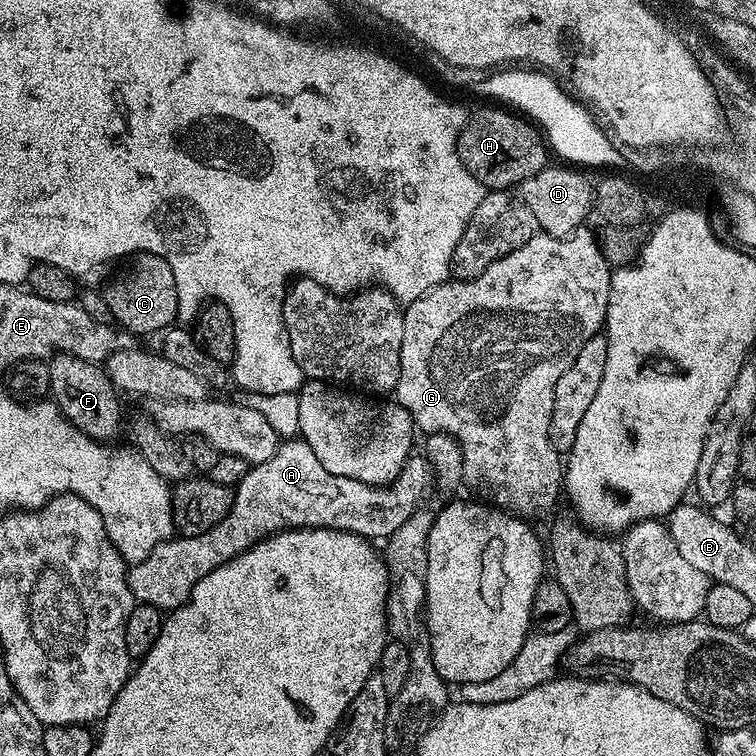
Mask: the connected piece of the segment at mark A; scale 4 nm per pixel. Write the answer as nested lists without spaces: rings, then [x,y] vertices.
[[[302,438],[296,440],[285,439],[274,454],[274,458],[266,458],[266,462],[254,464],[249,467],[246,478],[236,485],[232,497],[232,505],[226,518],[206,534],[197,536],[177,535],[170,540],[164,540],[142,562],[131,565],[128,570],[128,585],[132,591],[133,601],[149,604],[161,610],[180,608],[192,596],[194,586],[210,570],[218,570],[226,562],[238,558],[242,553],[255,546],[267,536],[276,532],[287,532],[301,528],[329,528],[353,532],[373,542],[387,541],[389,536],[417,511],[420,499],[428,492],[428,476],[430,480],[430,465],[427,459],[412,458],[407,461],[406,467],[398,474],[393,484],[381,486],[358,482],[354,478],[342,478],[338,474],[330,474],[322,462],[314,455],[314,450]]]

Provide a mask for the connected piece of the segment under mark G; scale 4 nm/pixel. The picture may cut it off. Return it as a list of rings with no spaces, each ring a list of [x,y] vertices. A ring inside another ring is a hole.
[[[577,230],[568,236],[545,236],[538,234],[526,242],[526,246],[518,246],[510,254],[498,258],[478,278],[473,280],[457,280],[449,278],[436,285],[424,296],[418,297],[412,304],[404,308],[404,333],[402,334],[402,354],[400,355],[400,377],[394,393],[395,403],[401,404],[412,416],[413,425],[421,428],[421,433],[445,432],[450,434],[462,446],[462,470],[464,471],[463,487],[477,492],[481,501],[502,512],[511,512],[522,520],[537,522],[543,516],[551,517],[556,502],[562,498],[562,456],[550,442],[550,414],[554,414],[554,390],[558,386],[558,378],[574,366],[574,358],[578,358],[578,350],[590,342],[592,336],[601,335],[606,306],[610,298],[613,269],[603,256],[599,239],[595,235]]]

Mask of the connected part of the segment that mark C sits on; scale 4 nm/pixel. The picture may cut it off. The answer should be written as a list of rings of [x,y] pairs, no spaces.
[[[138,252],[131,257],[129,266],[125,272],[120,272],[108,284],[108,289],[103,289],[102,295],[106,304],[113,312],[115,323],[123,331],[135,334],[137,337],[148,336],[151,332],[163,333],[169,326],[177,323],[176,311],[178,310],[178,286],[174,282],[174,270],[170,270],[166,258],[158,258],[158,254]]]

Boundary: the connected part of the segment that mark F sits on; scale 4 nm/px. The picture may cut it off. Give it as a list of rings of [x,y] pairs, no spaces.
[[[57,354],[47,361],[50,370],[51,399],[62,410],[75,428],[92,440],[112,442],[120,432],[121,393],[112,385],[107,371],[101,365],[91,364],[82,358]]]

